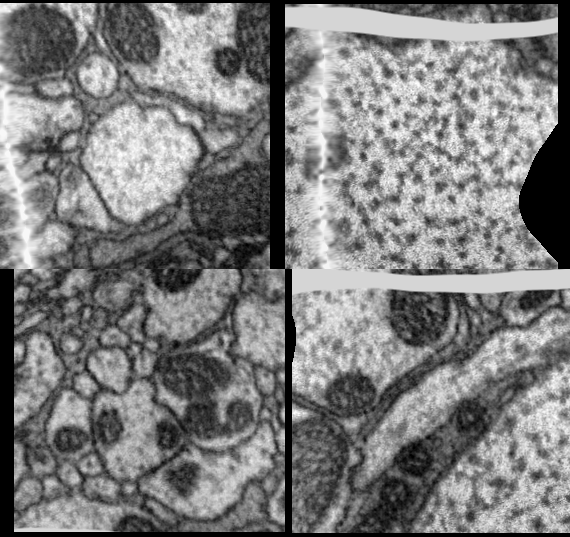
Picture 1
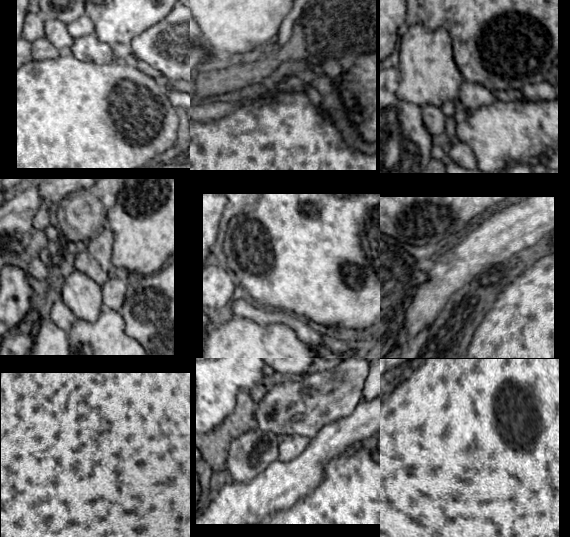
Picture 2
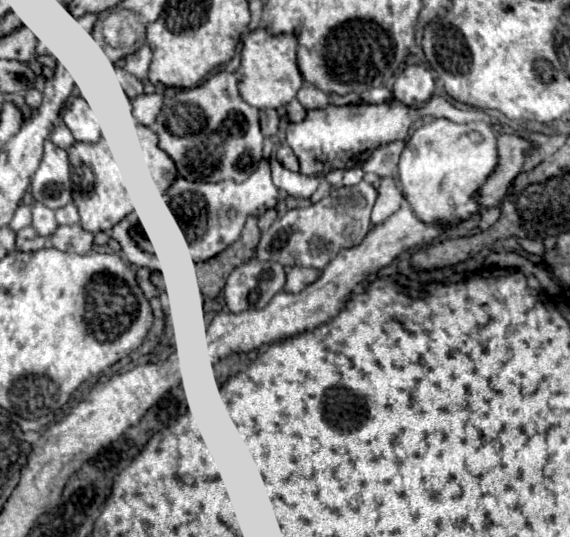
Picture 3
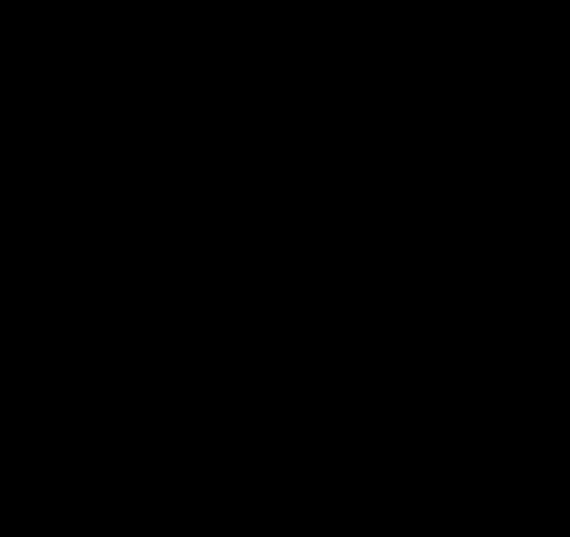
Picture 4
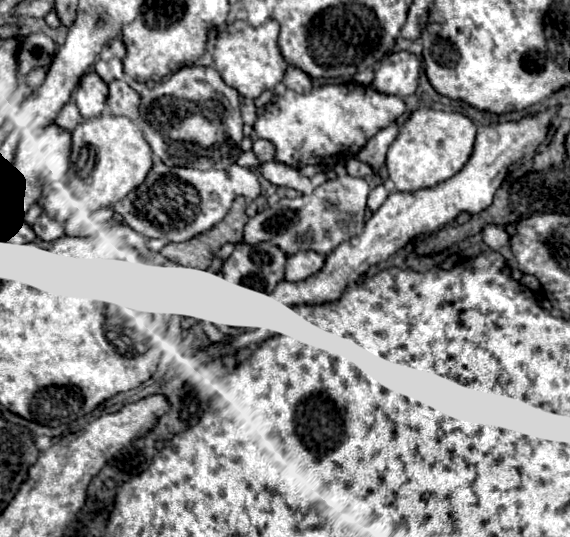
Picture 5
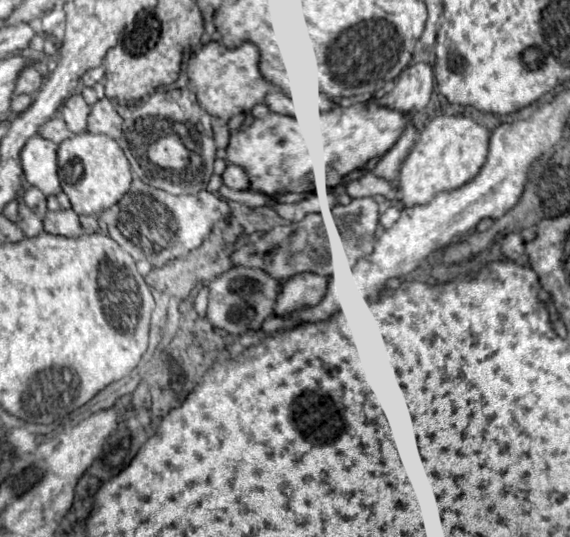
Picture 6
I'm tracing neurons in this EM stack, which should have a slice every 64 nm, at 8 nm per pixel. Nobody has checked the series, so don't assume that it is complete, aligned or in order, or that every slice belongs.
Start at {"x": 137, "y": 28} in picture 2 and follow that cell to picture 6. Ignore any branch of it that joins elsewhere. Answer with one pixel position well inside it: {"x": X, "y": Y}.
{"x": 95, "y": 170}

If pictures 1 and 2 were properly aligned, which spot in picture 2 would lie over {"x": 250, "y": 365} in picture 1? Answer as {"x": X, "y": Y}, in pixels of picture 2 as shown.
{"x": 416, "y": 104}

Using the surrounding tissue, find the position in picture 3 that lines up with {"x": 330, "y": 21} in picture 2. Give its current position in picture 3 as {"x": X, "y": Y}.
{"x": 538, "y": 205}

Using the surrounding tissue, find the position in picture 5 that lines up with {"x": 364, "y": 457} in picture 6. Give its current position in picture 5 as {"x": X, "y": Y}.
{"x": 361, "y": 471}

